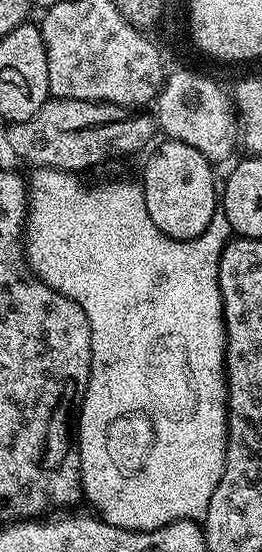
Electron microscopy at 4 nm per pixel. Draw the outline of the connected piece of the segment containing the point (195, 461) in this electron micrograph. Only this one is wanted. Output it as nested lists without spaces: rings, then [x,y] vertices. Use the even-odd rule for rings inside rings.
[[[36,168],[31,171],[28,183],[28,220],[24,223],[24,252],[29,268],[43,280],[43,282],[57,290],[62,296],[74,300],[86,312],[86,320],[90,324],[90,336],[92,337],[92,359],[90,360],[90,380],[84,393],[84,402],[80,406],[78,415],[78,445],[80,448],[80,479],[84,485],[83,497],[93,502],[95,513],[103,518],[111,526],[117,526],[123,530],[157,530],[171,522],[177,522],[179,518],[191,518],[193,520],[203,519],[205,512],[210,504],[210,496],[214,496],[214,488],[218,488],[218,480],[222,480],[222,472],[226,464],[226,448],[228,447],[228,383],[226,381],[226,351],[228,349],[228,336],[224,333],[224,309],[222,308],[222,296],[220,295],[220,261],[224,245],[233,237],[230,224],[222,212],[217,212],[210,220],[206,232],[202,236],[191,238],[190,240],[178,240],[166,236],[150,220],[150,212],[146,212],[146,196],[144,195],[143,185],[136,182],[100,182],[97,186],[87,186],[83,182],[79,173],[70,170],[49,170],[47,168]]]

